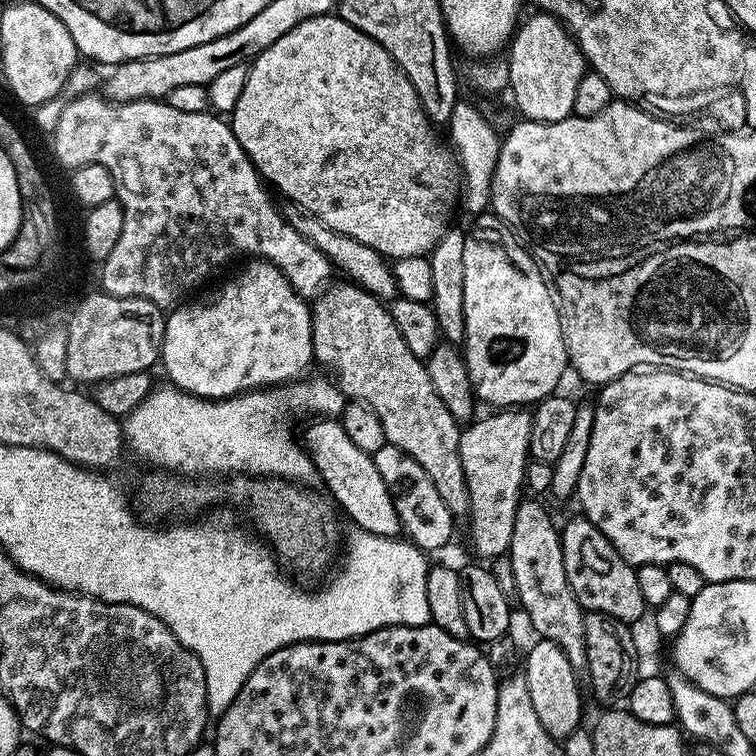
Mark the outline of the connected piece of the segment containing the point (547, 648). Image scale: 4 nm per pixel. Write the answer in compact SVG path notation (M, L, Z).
M543 638L528 652L528 661L523 661L522 675L530 686L530 699L538 714L538 722L550 734L553 740L562 742L576 728L581 727L580 720L580 684L576 681L577 669L573 668L570 658L552 640Z

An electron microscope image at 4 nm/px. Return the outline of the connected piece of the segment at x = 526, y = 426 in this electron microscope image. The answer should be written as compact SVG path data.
M520 406L496 410L491 414L493 416L481 415L473 419L461 431L458 446L462 474L466 476L467 492L470 494L470 538L473 548L484 560L505 555L513 537L517 506L525 487L524 471L530 459L528 447L532 425L531 411Z

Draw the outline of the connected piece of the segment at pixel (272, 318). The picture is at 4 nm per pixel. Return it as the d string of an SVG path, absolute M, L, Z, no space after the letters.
M252 258L245 264L248 265L233 280L226 281L221 288L216 288L213 292L206 293L205 296L197 295L192 298L197 298L197 300L189 299L187 302L181 302L167 313L164 321L164 341L160 347L159 363L164 364L165 374L172 379L169 381L184 392L189 392L191 396L201 396L207 400L225 400L227 396L236 396L240 392L250 392L269 386L284 386L289 382L299 381L303 377L300 375L311 364L314 364L312 354L312 309L309 301L293 290L288 279L282 274L282 270L278 266L274 266L272 261L263 258Z

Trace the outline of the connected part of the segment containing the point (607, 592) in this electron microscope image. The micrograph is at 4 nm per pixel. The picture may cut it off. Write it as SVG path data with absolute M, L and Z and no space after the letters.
M583 518L572 520L568 525L563 525L560 545L566 578L581 608L589 612L610 614L629 626L635 625L635 620L643 618L646 605L638 588L637 569L620 557L618 550L614 550L614 546L604 537L602 530L598 530L598 526Z

